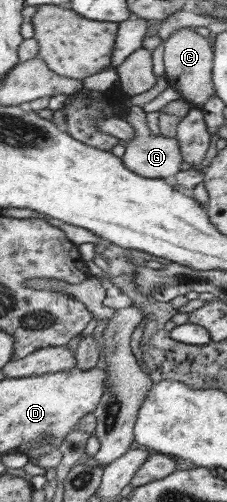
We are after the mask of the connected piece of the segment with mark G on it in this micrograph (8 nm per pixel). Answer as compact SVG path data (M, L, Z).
M130 105L121 118L134 128L134 137L130 141L126 141L124 153L121 157L125 167L146 179L170 180L178 172L178 166L180 166L180 161L182 161L176 137L152 134L146 127L144 111L142 111L140 106Z

